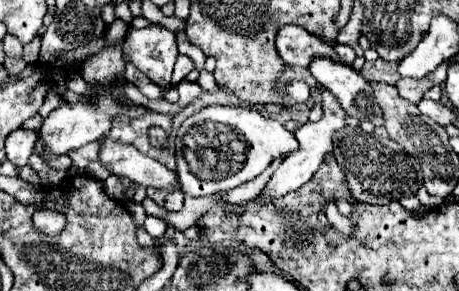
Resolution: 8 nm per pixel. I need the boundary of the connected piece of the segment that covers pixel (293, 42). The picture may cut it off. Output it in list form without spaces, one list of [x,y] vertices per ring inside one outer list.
[[[298,26],[280,28],[276,36],[276,48],[282,60],[290,66],[308,68],[310,62],[318,56],[342,62],[330,44],[318,40],[316,36],[310,36],[304,28]]]

